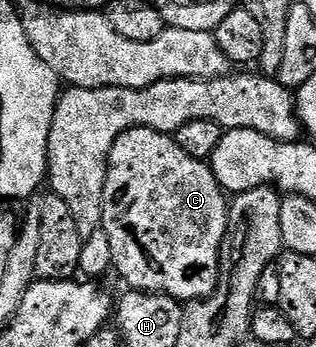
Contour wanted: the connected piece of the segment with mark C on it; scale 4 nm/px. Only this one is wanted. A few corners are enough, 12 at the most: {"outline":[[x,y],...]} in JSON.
{"outline":[[172,134],[111,145],[104,216],[124,286],[218,290],[229,207]]}

